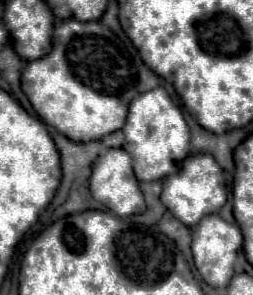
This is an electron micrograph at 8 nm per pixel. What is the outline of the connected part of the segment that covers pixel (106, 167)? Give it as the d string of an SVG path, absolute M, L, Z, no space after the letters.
M108 149L104 155L100 155L94 161L92 177L90 177L90 193L96 201L100 201L104 207L108 207L118 217L130 217L130 215L146 211L144 195L132 171L132 159L124 149Z

